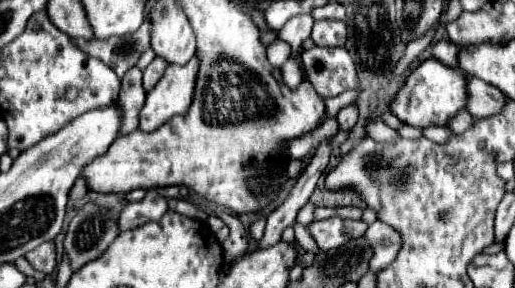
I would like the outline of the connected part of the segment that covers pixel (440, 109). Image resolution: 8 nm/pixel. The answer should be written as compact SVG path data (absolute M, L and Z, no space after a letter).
M429 58L423 60L405 80L405 86L397 92L391 110L397 118L401 118L409 126L417 128L443 126L451 118L455 118L459 110L467 108L467 100L469 100L469 90L465 74L459 68L451 68L435 58Z

